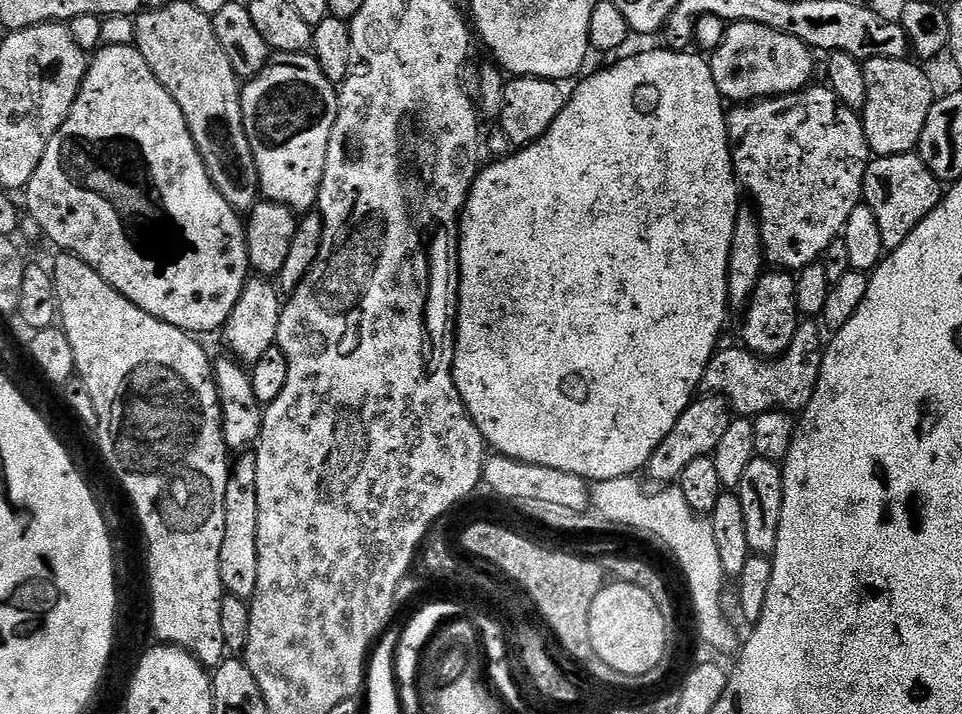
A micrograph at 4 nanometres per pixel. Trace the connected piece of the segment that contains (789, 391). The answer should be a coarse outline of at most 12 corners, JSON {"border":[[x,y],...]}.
{"border":[[801,323],[765,358],[721,347],[703,387],[736,408],[784,406],[809,383],[820,332]]}

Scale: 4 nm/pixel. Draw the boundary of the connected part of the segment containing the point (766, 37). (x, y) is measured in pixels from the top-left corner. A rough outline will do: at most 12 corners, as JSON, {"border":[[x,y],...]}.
{"border":[[736,18],[711,53],[723,95],[775,93],[809,45],[759,18]]}

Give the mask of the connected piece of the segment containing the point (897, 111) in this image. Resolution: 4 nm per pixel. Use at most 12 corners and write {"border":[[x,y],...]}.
{"border":[[869,55],[864,137],[873,153],[920,139],[934,99],[915,59]]}

